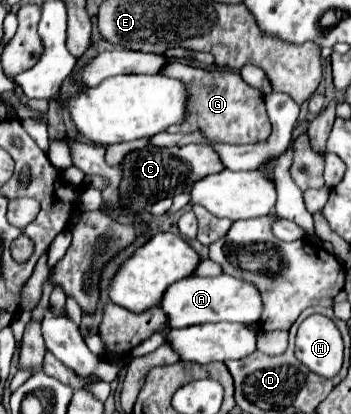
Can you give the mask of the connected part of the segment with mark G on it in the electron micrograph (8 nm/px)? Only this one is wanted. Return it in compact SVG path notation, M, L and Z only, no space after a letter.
M172 61L162 71L168 77L182 79L188 85L190 105L188 105L188 119L178 125L170 127L170 133L194 133L200 131L208 141L220 141L228 145L242 145L242 143L256 143L268 139L272 127L266 115L266 107L262 103L262 93L250 87L240 73L224 71L224 69L202 69L190 67L178 61Z

